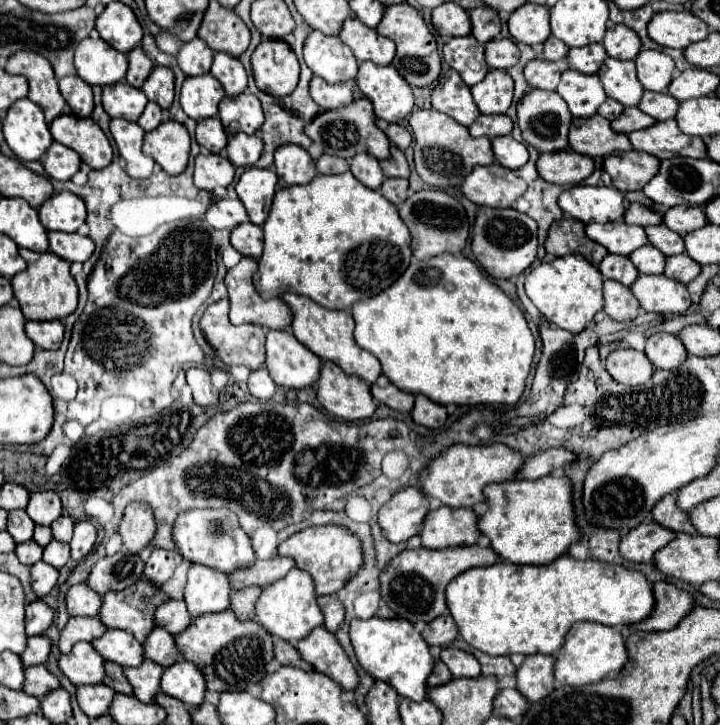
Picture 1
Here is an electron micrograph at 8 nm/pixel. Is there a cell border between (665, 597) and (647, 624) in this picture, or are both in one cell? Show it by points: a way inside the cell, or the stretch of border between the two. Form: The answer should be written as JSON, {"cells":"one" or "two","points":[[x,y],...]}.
{"cells":"one","points":[[658,614]]}

